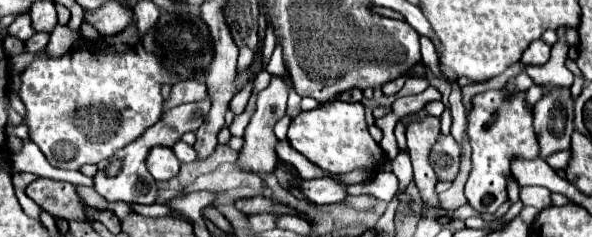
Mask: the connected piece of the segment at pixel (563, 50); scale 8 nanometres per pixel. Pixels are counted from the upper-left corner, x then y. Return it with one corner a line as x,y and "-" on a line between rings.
558,27
556,35
558,41
552,45
552,55
548,59
548,65
528,65
526,73
534,79
534,83
538,85
546,85
546,91
554,89
554,87
570,87
574,81
572,71
566,69
564,59
568,57
568,43
566,43
566,31
568,27

